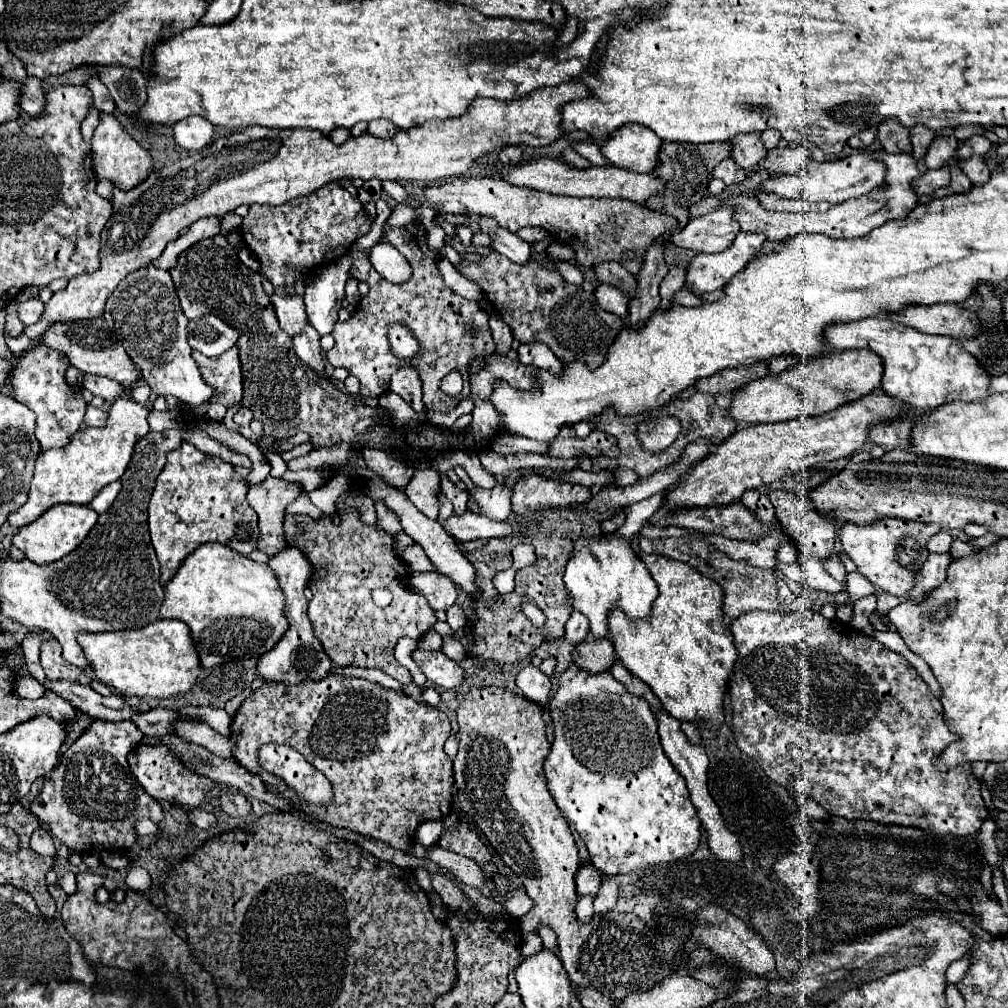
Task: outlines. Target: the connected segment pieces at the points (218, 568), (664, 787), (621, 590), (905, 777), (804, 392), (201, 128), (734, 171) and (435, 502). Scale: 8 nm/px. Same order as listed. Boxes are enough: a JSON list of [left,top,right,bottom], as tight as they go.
[[161,541,287,667],[545,667,701,875],[563,535,659,639],[729,611,989,835],[729,349,881,425],[173,117,213,151],[713,159,747,185],[405,467,441,519]]

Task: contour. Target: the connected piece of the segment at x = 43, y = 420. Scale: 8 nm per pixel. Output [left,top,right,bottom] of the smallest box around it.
[11,343,87,451]

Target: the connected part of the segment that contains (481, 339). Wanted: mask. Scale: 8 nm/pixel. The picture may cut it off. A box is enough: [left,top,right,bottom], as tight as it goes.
[327,223,495,413]

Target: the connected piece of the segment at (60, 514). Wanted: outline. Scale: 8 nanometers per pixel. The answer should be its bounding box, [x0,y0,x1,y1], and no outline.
[13,505,99,565]

